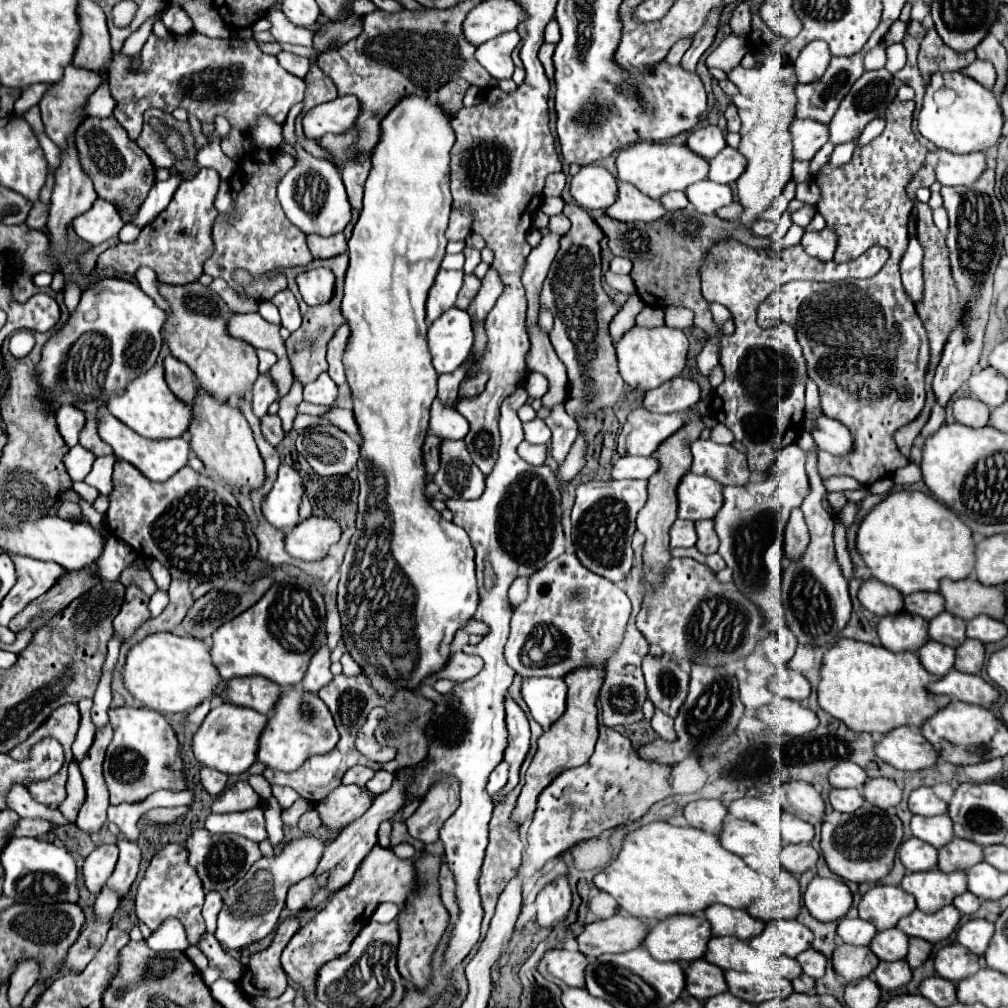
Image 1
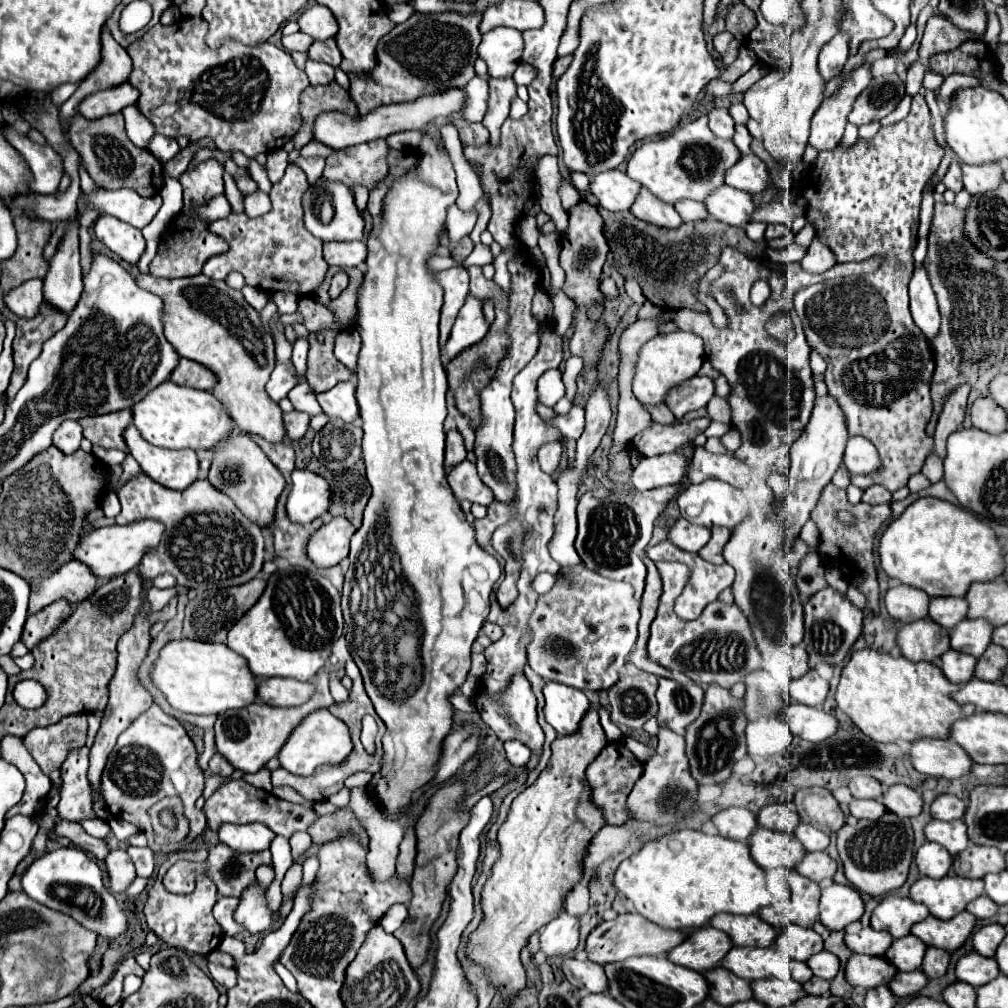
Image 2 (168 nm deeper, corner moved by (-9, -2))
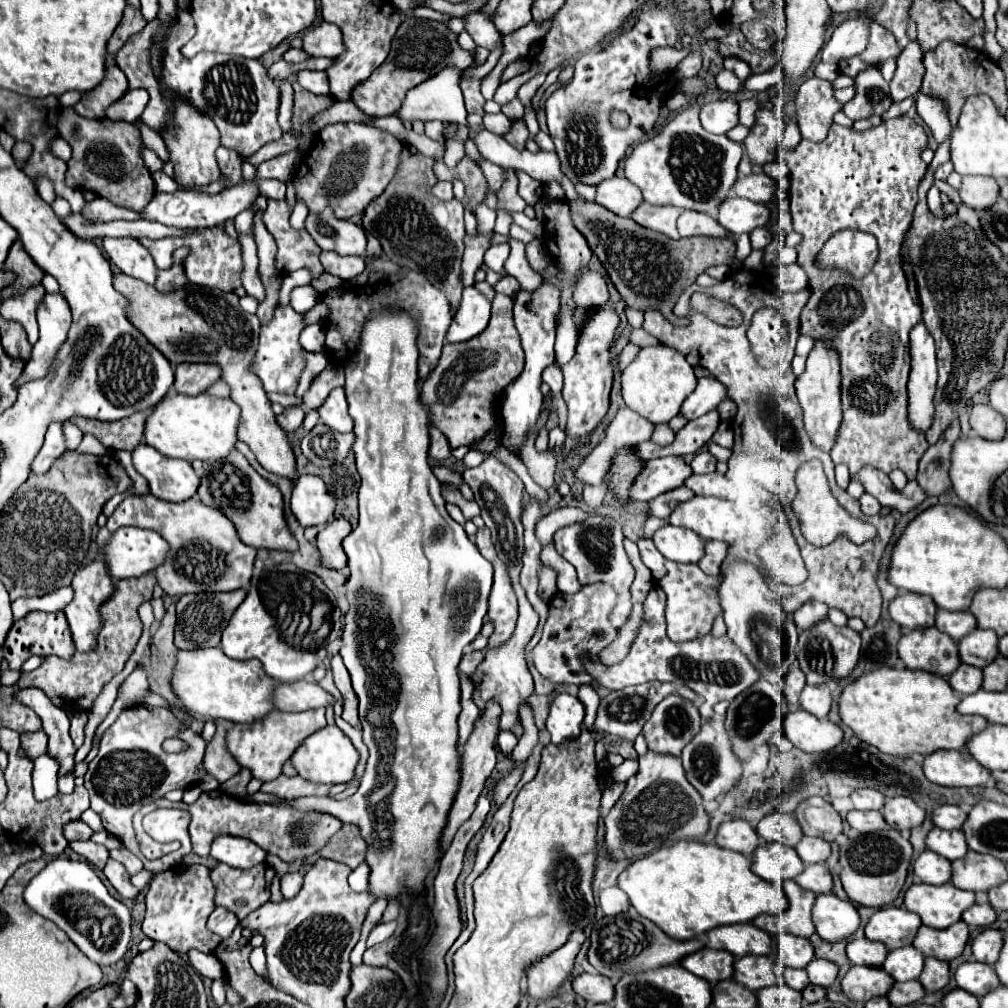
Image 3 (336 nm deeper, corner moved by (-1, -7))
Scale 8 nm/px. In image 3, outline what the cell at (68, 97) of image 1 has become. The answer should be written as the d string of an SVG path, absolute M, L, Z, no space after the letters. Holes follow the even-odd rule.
M145 89L127 91L115 105L111 105L111 109L107 109L107 119L135 123L139 121L147 103L149 103L149 93Z

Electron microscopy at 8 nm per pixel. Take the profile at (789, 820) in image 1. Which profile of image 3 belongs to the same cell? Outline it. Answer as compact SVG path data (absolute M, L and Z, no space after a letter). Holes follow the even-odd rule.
M803 837L795 851L803 859L803 863L823 863L831 855L831 843L815 837Z

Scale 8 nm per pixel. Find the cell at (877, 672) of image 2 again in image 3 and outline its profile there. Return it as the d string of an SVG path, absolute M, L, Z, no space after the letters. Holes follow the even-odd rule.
M875 669L875 673L865 673L855 683L843 689L839 699L839 715L843 723L851 727L861 741L875 745L879 751L887 755L899 755L899 757L907 757L913 753L929 755L939 749L963 749L975 733L979 733L983 727L989 725L989 721L981 715L957 713L955 707L959 701L961 697L957 697L947 679L939 675L911 669Z

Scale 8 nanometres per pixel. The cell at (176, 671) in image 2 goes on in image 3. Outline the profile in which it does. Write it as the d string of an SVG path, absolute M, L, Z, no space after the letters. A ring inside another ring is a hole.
M219 647L199 651L179 651L173 673L173 689L185 711L191 715L227 719L233 723L253 723L275 711L273 691L279 685L263 671L261 661L229 659Z

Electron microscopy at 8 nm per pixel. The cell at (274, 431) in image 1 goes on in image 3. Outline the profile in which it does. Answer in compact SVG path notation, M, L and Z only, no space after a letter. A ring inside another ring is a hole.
M293 405L293 407L285 407L285 411L277 415L277 423L289 433L303 423L303 417L305 417L305 411L299 405Z

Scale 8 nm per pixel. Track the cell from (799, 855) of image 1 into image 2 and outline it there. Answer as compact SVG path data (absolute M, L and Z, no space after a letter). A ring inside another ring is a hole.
M805 852L795 870L813 882L821 882L823 878L833 878L837 862L827 852Z

